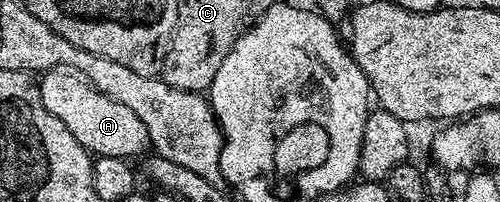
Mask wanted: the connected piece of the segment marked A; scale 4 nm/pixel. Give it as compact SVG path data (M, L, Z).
M50 69L39 81L43 107L79 139L83 148L97 157L119 157L132 159L136 153L150 148L147 127L143 127L143 119L123 107L123 103L115 103L107 95L103 95L90 81L86 81L79 73L67 69Z

